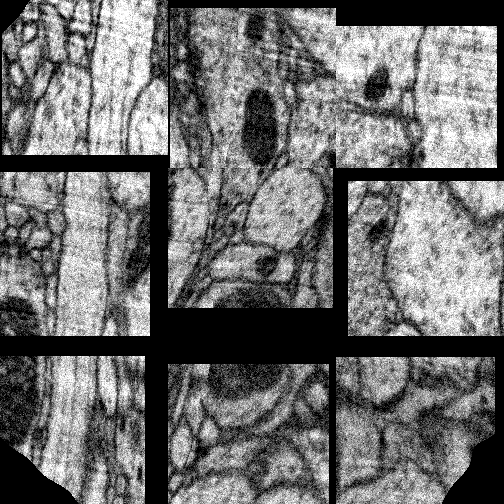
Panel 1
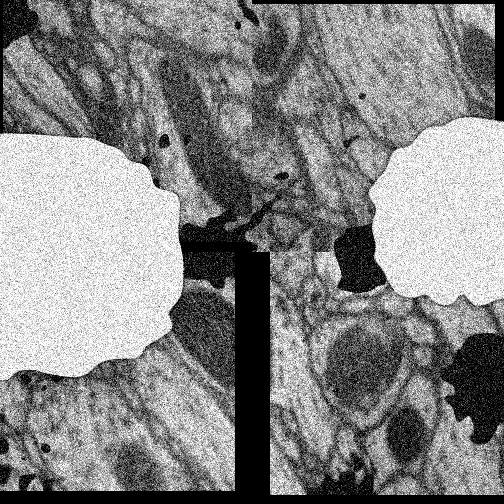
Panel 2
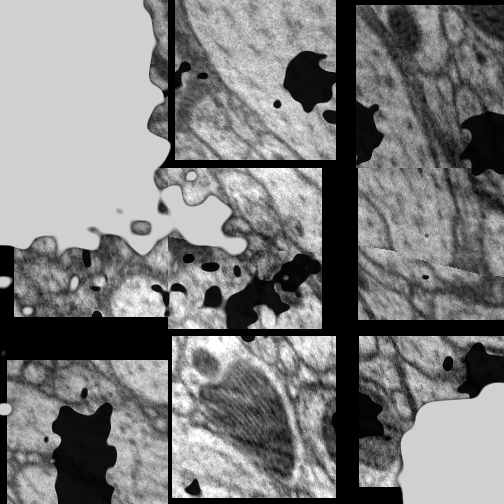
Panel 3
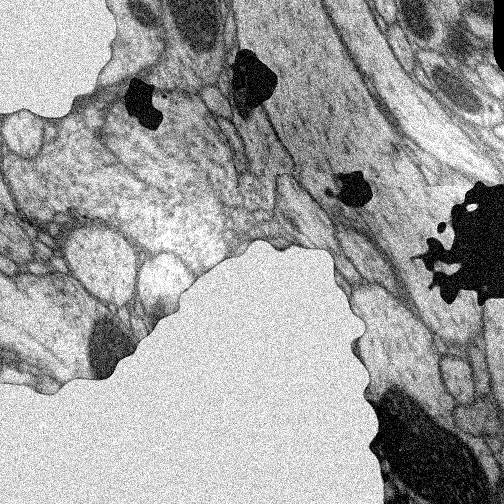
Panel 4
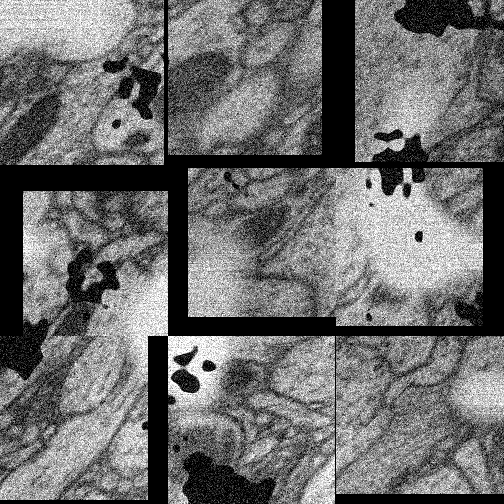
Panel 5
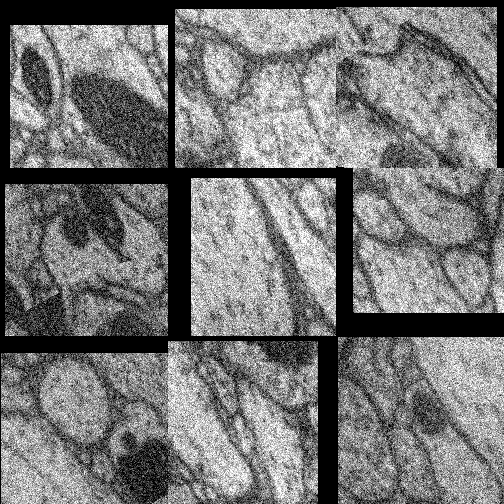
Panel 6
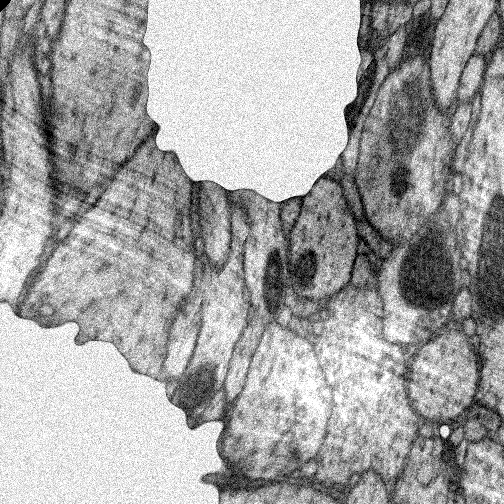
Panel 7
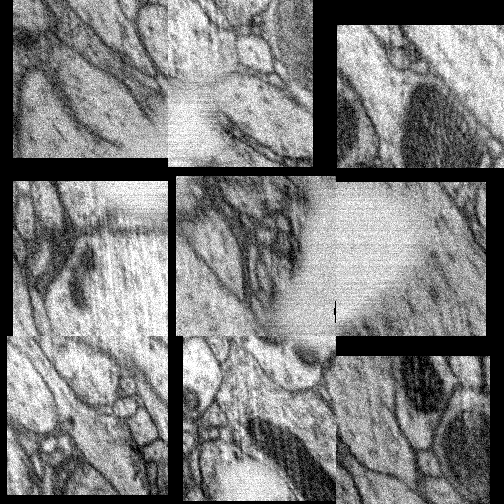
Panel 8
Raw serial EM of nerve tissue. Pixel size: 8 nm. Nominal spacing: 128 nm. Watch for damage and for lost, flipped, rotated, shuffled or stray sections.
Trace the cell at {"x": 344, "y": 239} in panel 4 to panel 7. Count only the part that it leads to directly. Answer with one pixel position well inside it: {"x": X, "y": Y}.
{"x": 214, "y": 224}

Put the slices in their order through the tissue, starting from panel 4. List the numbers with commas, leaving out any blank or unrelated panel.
4, 7, 6, 3, 8, 2, 5, 1

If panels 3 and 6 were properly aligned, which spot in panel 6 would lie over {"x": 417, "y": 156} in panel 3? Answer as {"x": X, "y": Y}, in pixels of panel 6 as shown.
{"x": 258, "y": 254}

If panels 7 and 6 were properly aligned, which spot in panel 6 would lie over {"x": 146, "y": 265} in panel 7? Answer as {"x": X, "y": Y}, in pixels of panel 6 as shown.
{"x": 215, "y": 326}

